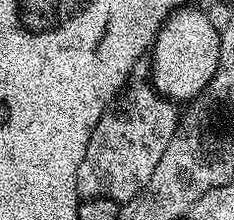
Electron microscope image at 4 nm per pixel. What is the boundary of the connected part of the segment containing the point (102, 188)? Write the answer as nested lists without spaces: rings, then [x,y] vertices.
[[[133,81],[117,93],[111,105],[102,112],[88,141],[86,156],[78,168],[76,191],[81,199],[109,198],[117,204],[129,202],[154,176],[166,144],[176,135],[178,110],[169,99],[155,93],[144,98],[144,86]]]

